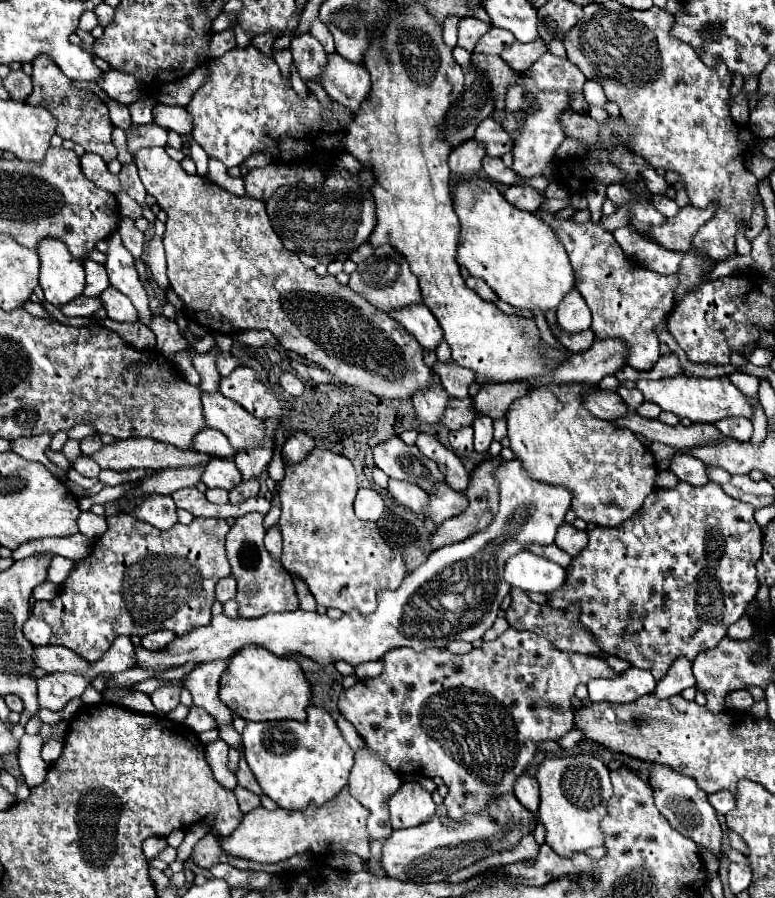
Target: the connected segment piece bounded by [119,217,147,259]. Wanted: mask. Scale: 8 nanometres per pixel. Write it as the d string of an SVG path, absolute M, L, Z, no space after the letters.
M121 217L121 221L119 221L119 235L121 235L121 239L123 239L123 245L131 251L131 255L133 255L135 259L139 259L141 253L143 253L143 247L145 247L147 237L145 237L145 233L141 233L141 231L135 227L133 219Z

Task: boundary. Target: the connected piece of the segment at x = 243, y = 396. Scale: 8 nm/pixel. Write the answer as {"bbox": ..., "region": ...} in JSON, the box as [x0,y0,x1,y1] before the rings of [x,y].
{"bbox":[219,365,285,419],"region":[[[241,365],[227,377],[221,377],[219,391],[257,419],[281,419],[285,415],[285,407],[277,395],[263,385],[259,373],[251,367]]]}

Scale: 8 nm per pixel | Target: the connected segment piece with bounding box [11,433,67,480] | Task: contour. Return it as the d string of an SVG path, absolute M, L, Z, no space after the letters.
M43 433L37 437L19 437L11 441L11 451L15 451L17 455L21 455L23 459L37 461L45 465L49 471L56 477L63 480L67 479L67 471L58 468L47 457L45 457L45 449L49 447L51 435Z

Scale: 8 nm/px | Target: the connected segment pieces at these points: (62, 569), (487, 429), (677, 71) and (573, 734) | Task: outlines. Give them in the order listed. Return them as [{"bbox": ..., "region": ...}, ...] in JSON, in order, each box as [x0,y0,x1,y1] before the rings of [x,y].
[{"bbox":[49,557,75,583],"region":[[[53,557],[53,561],[51,561],[51,567],[49,567],[49,581],[53,581],[53,583],[63,583],[65,581],[65,577],[71,573],[71,569],[75,567],[75,561],[71,561],[71,559],[65,559],[65,557]]]},{"bbox":[471,415,493,453],"region":[[[479,415],[479,417],[475,417],[471,427],[475,429],[475,451],[487,453],[491,441],[493,441],[493,419]]]},{"bbox":[563,1,759,261],"region":[[[607,1],[601,5],[585,5],[583,13],[585,15],[579,25],[575,25],[575,29],[571,29],[563,41],[567,59],[575,63],[587,79],[599,81],[605,95],[619,105],[621,117],[629,127],[635,129],[631,149],[637,155],[641,155],[653,169],[679,173],[693,207],[719,203],[717,215],[699,229],[693,239],[693,247],[715,261],[735,255],[735,233],[741,227],[741,219],[745,225],[749,223],[759,179],[743,167],[745,145],[741,145],[737,139],[739,127],[733,123],[727,107],[731,73],[727,73],[725,65],[719,65],[719,69],[707,69],[699,57],[695,57],[695,49],[691,49],[687,43],[675,41],[675,37],[669,35],[673,15],[659,7],[637,11],[627,9],[617,1]]]},{"bbox":[557,728,582,749],"region":[[[573,728],[570,732],[568,732],[566,735],[564,735],[557,742],[562,747],[564,747],[564,749],[572,749],[581,741],[582,741],[581,731]]]}]

